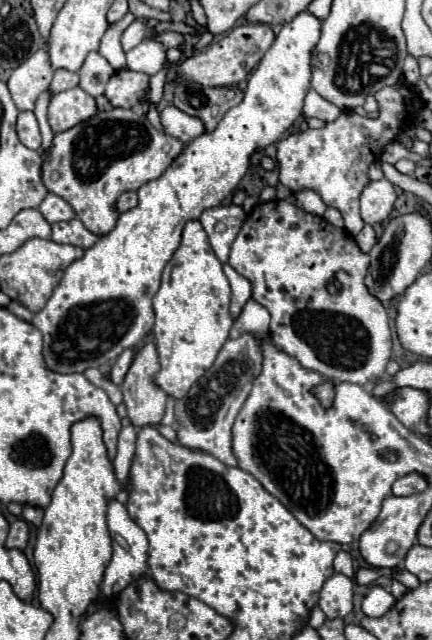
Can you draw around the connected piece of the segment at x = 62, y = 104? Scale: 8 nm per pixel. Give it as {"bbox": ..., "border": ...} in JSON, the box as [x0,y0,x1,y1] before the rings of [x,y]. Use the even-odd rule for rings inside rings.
{"bbox":[48,87,98,133],"border":[[[74,87],[52,97],[48,105],[48,123],[54,133],[60,133],[84,119],[90,119],[96,113],[98,109],[94,97],[86,91],[80,91],[80,87]]]}

